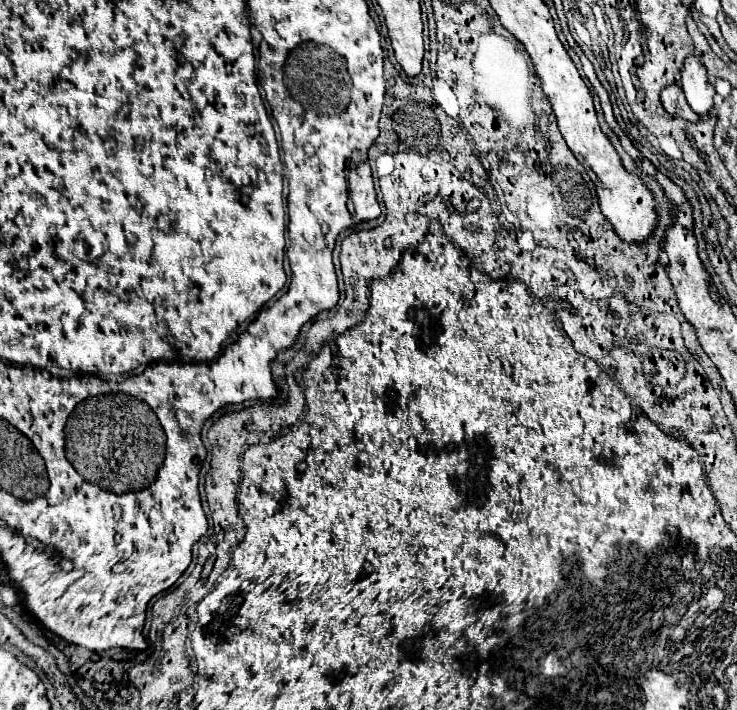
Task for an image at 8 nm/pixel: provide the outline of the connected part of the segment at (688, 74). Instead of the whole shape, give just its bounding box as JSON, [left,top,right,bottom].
[681,54,715,116]

